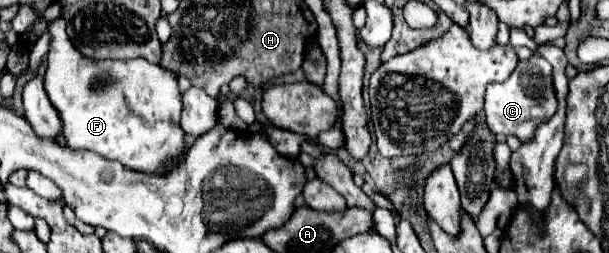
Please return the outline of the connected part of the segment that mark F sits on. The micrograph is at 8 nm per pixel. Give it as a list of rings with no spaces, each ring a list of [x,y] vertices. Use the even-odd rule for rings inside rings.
[[[59,16],[49,24],[49,54],[45,70],[45,92],[51,104],[59,110],[63,120],[63,136],[73,150],[91,150],[109,160],[119,160],[131,170],[157,174],[165,170],[167,160],[179,160],[185,154],[185,132],[181,130],[181,92],[173,70],[151,64],[145,58],[125,60],[91,60],[81,56],[65,34],[65,20]],[[95,80],[103,80],[103,86],[95,86]]]

